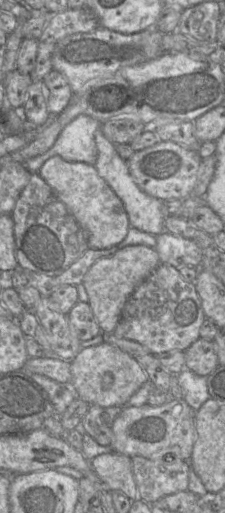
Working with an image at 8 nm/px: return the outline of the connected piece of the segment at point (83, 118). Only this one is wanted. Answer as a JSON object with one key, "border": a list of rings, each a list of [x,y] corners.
{"border":[[[78,115],[63,128],[55,143],[47,152],[27,160],[25,167],[30,173],[38,173],[41,166],[49,158],[56,155],[68,162],[85,162],[95,167],[98,174],[123,202],[131,227],[154,236],[166,231],[162,212],[162,205],[165,200],[148,195],[135,183],[129,172],[127,161],[119,156],[115,144],[104,136],[101,121],[88,115]]]}

